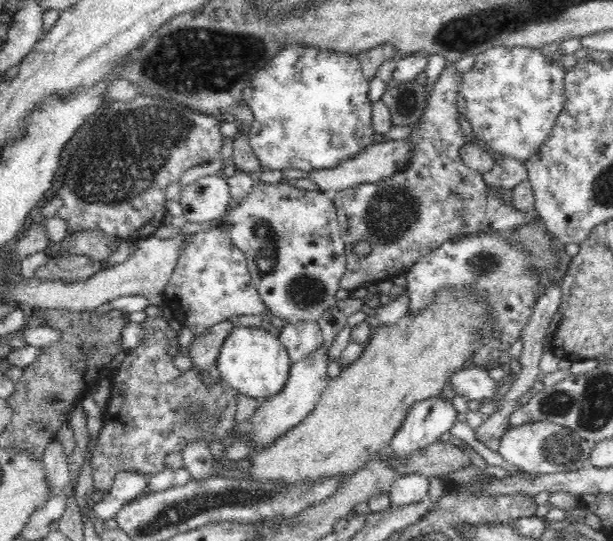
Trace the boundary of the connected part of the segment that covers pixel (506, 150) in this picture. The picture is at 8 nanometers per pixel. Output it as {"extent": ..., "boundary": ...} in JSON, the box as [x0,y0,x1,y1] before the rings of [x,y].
{"extent":[457,46,567,165],"boundary":[[[496,46],[475,55],[474,59],[474,66],[460,74],[457,110],[472,125],[473,134],[484,140],[497,154],[515,158],[525,165],[530,160],[530,154],[538,152],[552,135],[562,106],[566,102],[564,80],[567,71],[560,64],[559,55],[544,54],[542,48]]]}

